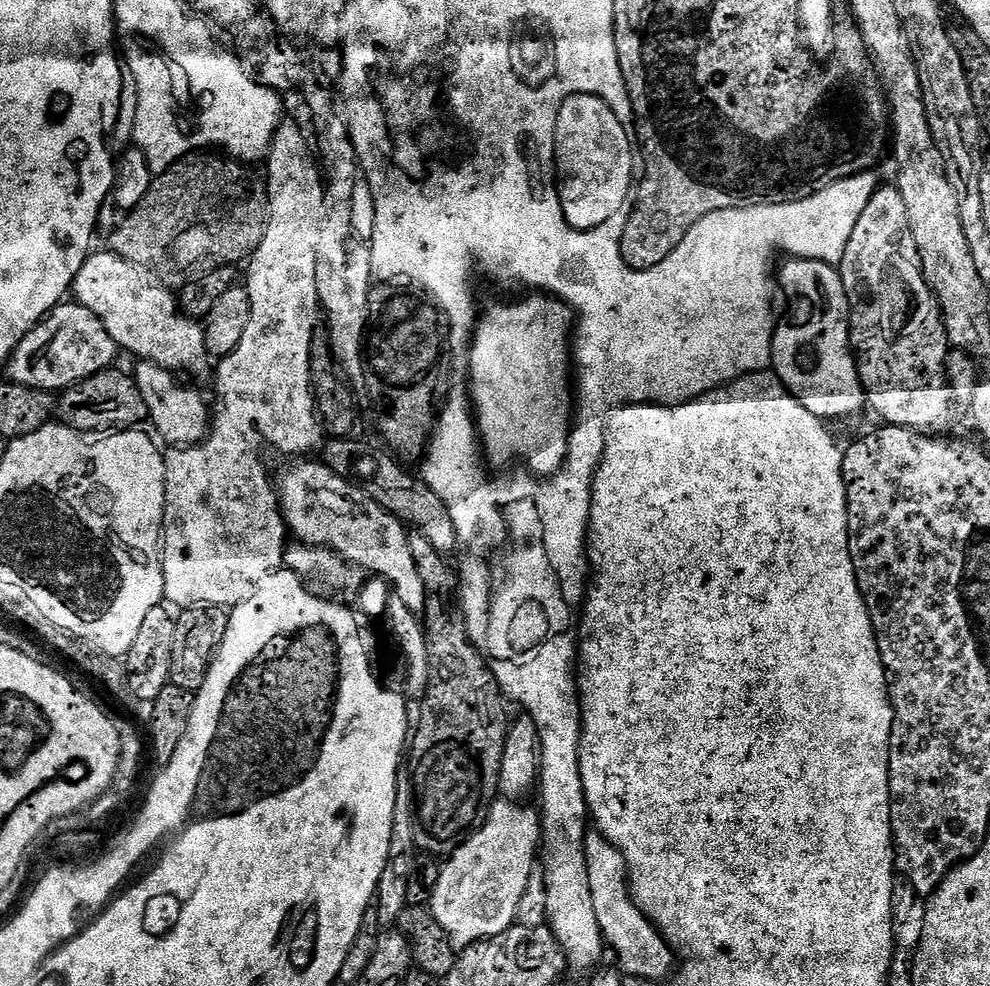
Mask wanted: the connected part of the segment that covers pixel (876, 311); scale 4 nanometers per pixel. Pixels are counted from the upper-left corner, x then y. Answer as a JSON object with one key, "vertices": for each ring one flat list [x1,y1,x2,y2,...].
{"vertices":[[881,186,872,195,870,202,866,202,866,208,862,210,862,214,859,215,858,222,854,226,854,234,850,234,850,242,846,242,846,254,840,259,838,271,848,299,848,333,852,339,852,355,856,357,856,369,860,375,860,381,867,399,870,401,870,408,872,404,873,410,884,419,881,421,893,428,914,428,916,431,925,434,947,433,946,430,951,426,952,419,956,416,956,408,958,408,947,372,947,356,950,351,948,335,944,329,944,321,940,319,939,307,924,277,924,271,920,265,918,246,914,242,914,234,908,228,906,205,902,202,902,194,896,187]]}

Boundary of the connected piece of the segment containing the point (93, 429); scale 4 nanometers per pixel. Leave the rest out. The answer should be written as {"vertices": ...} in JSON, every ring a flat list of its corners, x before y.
{"vertices":[[109,370,79,380,58,396,58,420,75,432,104,434,109,430,132,430,148,420,148,407,142,402,135,379,124,372]]}

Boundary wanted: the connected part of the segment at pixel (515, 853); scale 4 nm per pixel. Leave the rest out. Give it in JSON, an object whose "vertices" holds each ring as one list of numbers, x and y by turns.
{"vertices":[[498,798,484,825,441,865,428,906,458,954,480,940,504,933,517,921,522,898,530,884,534,854,537,855,543,839,541,816,524,804]]}

